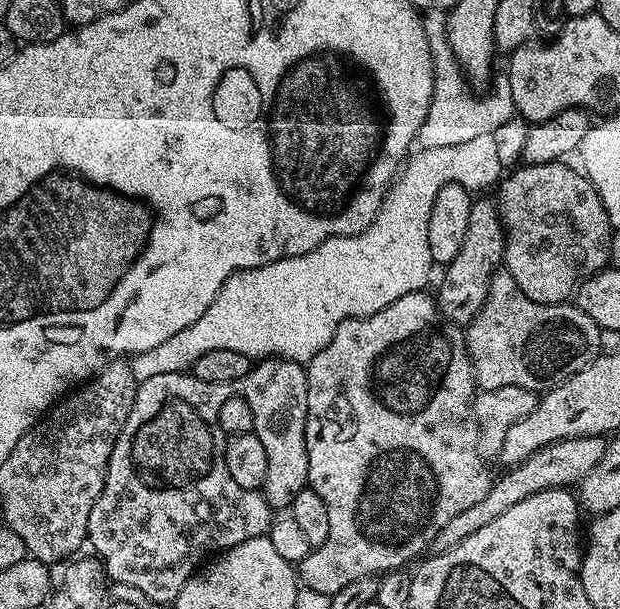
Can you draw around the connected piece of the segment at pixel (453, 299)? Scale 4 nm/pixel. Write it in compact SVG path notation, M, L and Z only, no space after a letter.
M492 197L480 198L474 201L471 208L471 216L467 220L467 236L463 236L463 248L459 248L459 256L455 256L455 260L444 267L445 279L441 287L435 290L441 315L447 321L458 324L469 323L479 308L483 308L494 273L505 257L505 229L501 226L497 203Z

